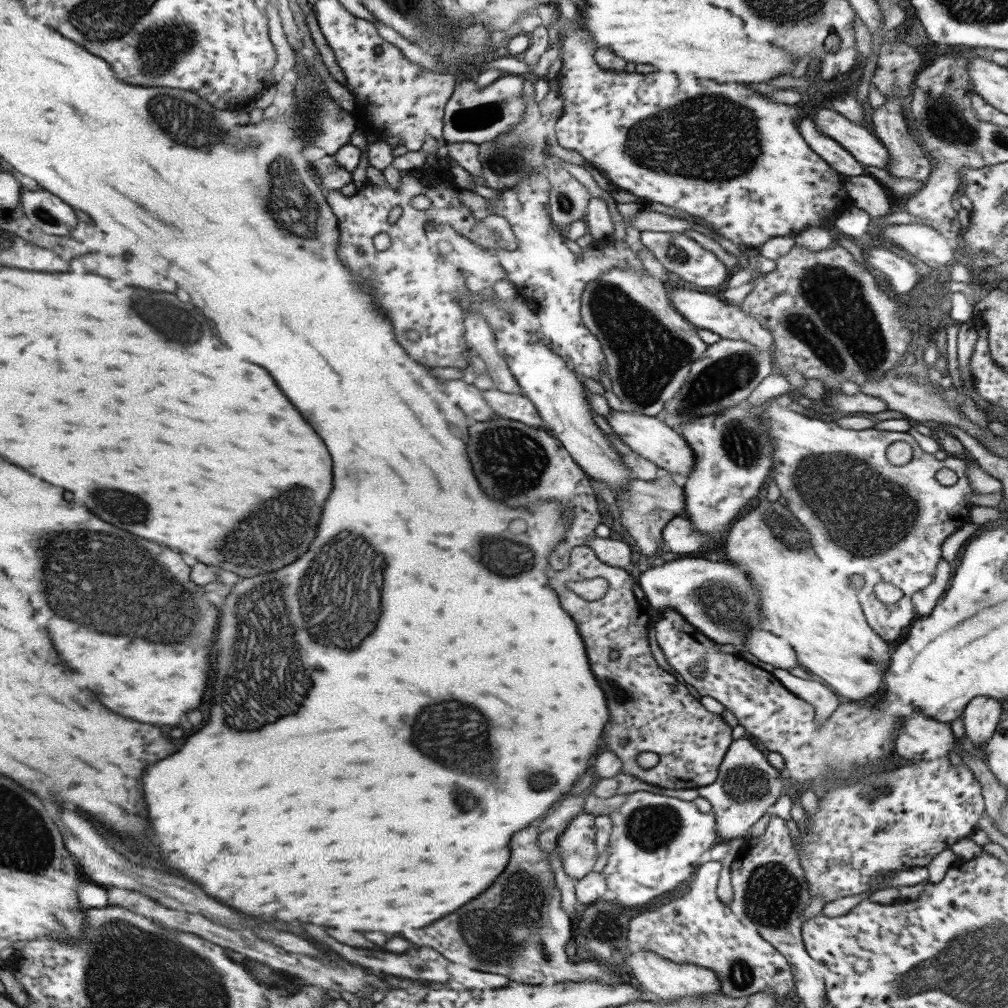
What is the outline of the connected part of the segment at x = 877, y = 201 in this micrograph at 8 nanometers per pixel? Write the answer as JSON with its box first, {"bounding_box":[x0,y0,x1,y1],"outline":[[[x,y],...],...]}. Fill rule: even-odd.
{"bounding_box":[842,174,891,218],"outline":[[[870,174],[844,177],[842,185],[848,191],[854,207],[869,212],[872,218],[882,218],[891,213],[884,185]]]}

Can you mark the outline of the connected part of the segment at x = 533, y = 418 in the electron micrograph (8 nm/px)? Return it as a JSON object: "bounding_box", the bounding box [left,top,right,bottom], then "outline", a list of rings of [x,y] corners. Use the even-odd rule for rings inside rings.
{"bounding_box":[482,388,544,427],"outline":[[[497,388],[483,390],[482,394],[500,418],[520,421],[532,427],[544,427],[537,408],[523,394],[503,393]]]}

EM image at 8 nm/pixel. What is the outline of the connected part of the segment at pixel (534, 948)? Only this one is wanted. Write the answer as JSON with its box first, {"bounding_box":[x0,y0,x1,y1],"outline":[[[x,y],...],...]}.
{"bounding_box":[402,825,618,985],"outline":[[[528,825],[511,836],[510,860],[502,874],[494,880],[494,884],[486,892],[482,892],[482,896],[476,896],[474,900],[470,900],[462,908],[458,908],[456,912],[436,920],[432,926],[418,928],[418,930],[406,930],[402,936],[416,946],[430,946],[430,948],[438,950],[452,962],[464,962],[464,964],[474,962],[472,966],[482,972],[502,974],[502,976],[508,976],[510,980],[522,982],[522,984],[546,984],[546,982],[556,984],[556,982],[566,982],[566,980],[568,982],[602,980],[606,984],[617,985],[618,977],[615,977],[612,970],[604,964],[591,961],[573,964],[566,960],[564,944],[572,936],[572,924],[569,914],[560,905],[560,891],[556,887],[554,873],[548,864],[549,854],[544,853],[536,843],[538,832],[536,826]]]}

